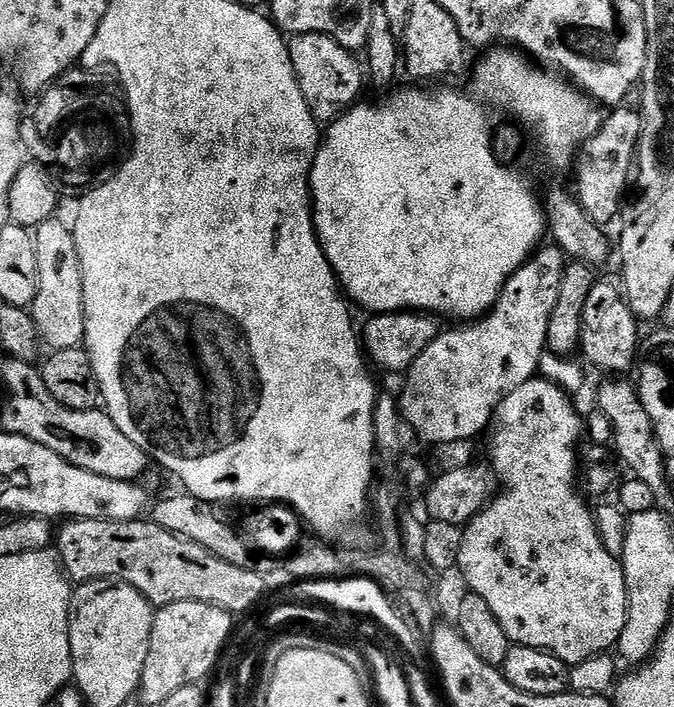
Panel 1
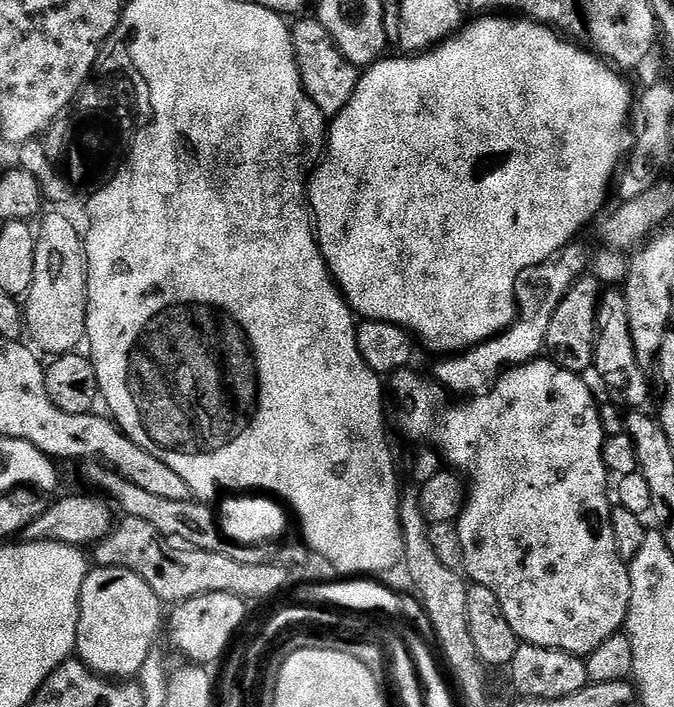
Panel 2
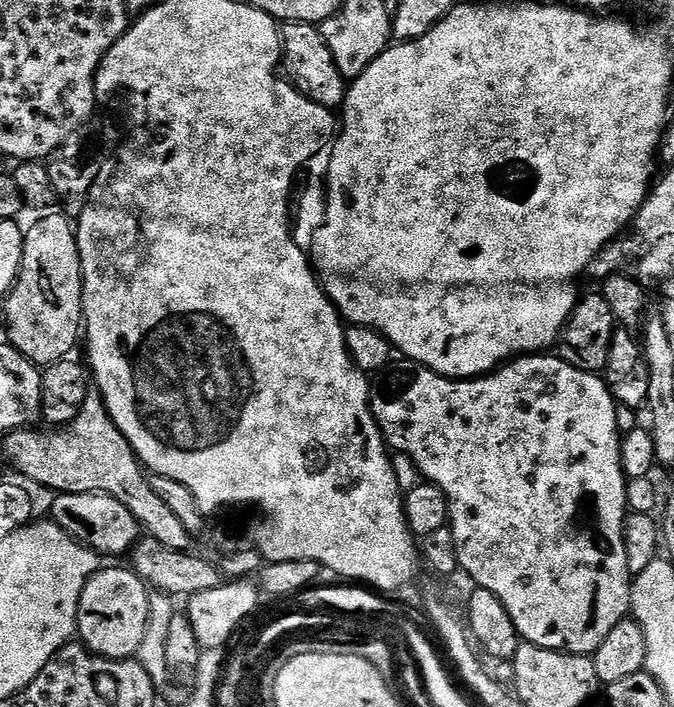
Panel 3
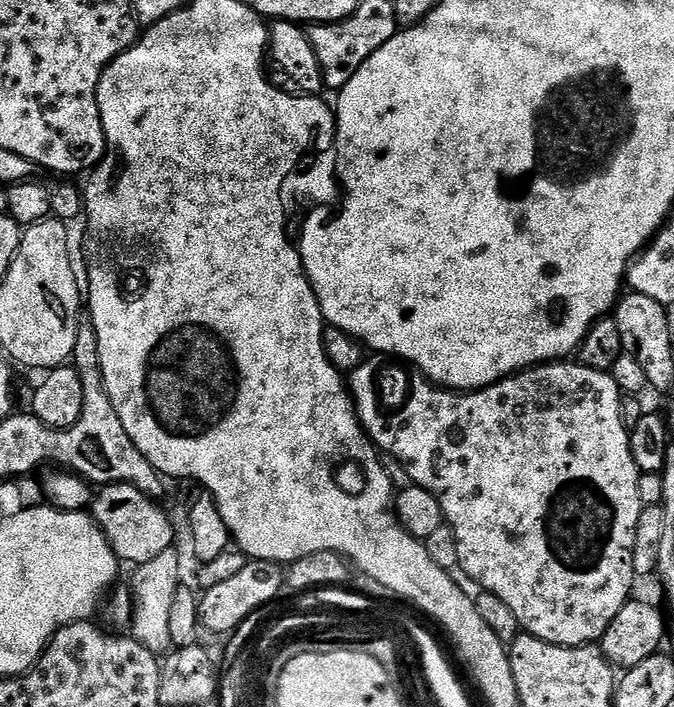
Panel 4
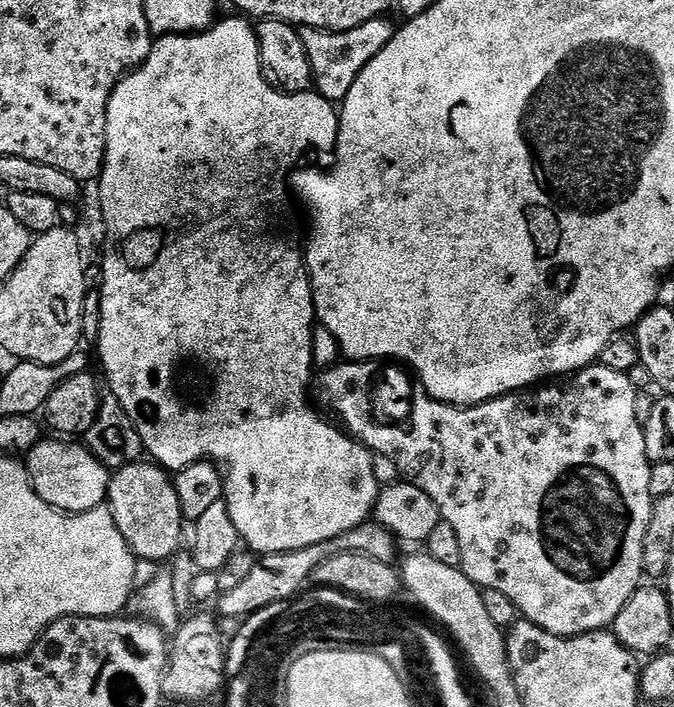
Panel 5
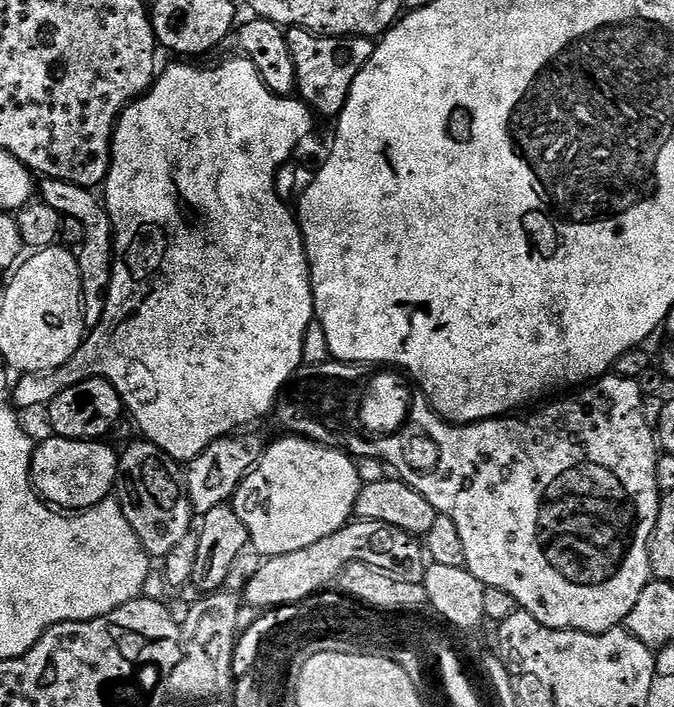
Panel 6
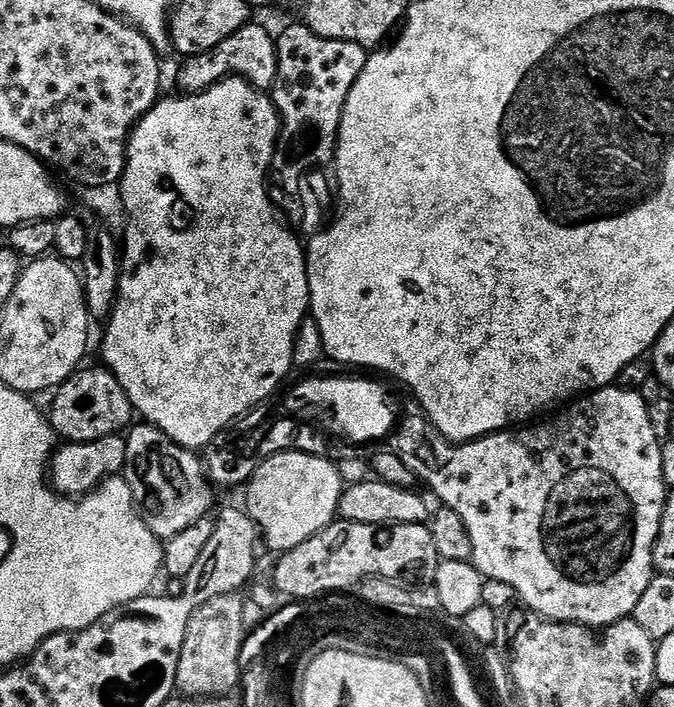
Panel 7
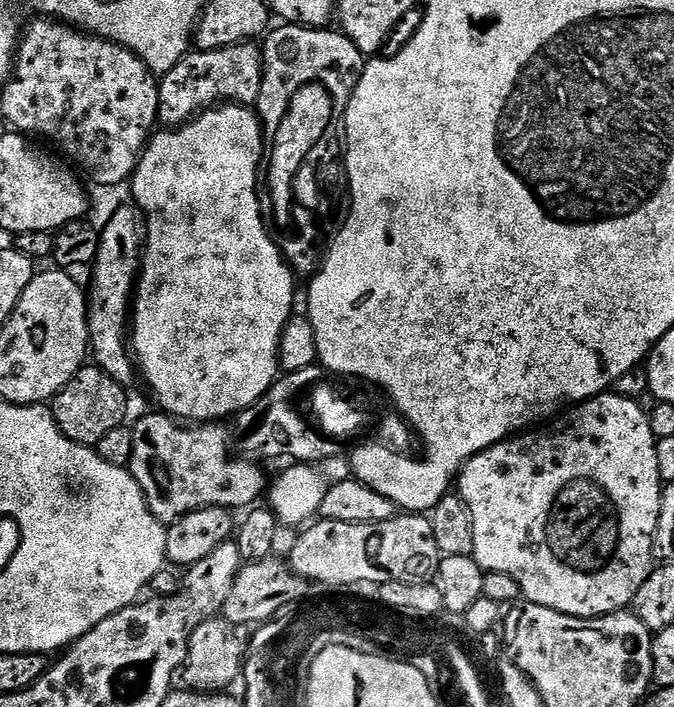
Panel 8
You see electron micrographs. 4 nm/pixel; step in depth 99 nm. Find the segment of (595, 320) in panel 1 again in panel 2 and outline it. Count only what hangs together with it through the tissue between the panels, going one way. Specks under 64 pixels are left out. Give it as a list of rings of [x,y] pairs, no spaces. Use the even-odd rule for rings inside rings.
[[[610,288],[601,295],[596,327],[597,338],[593,369],[612,388],[615,393],[613,399],[621,407],[630,410],[645,407],[644,404],[648,398],[647,373],[645,369],[638,366],[637,356],[634,354],[625,296],[621,289]]]

